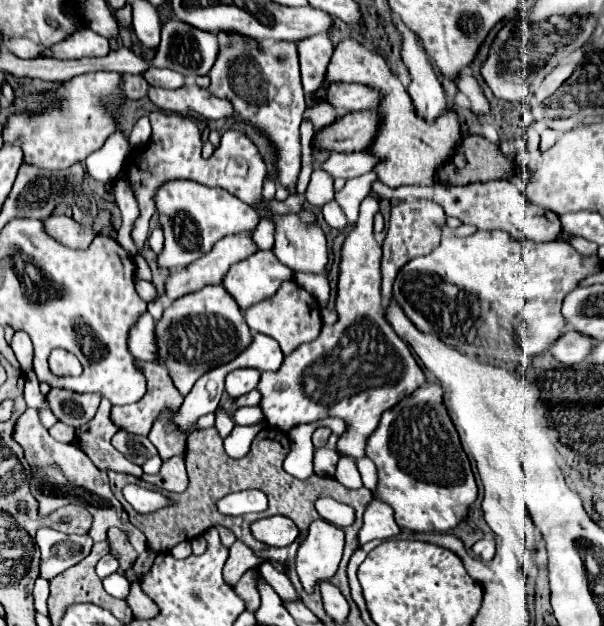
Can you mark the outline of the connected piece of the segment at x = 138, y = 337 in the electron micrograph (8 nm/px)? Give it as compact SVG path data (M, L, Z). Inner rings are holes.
M148 312L132 328L130 336L132 336L132 354L138 360L160 364L160 360L158 360L158 344L156 344L156 334L154 334L154 320L152 320L152 316Z

